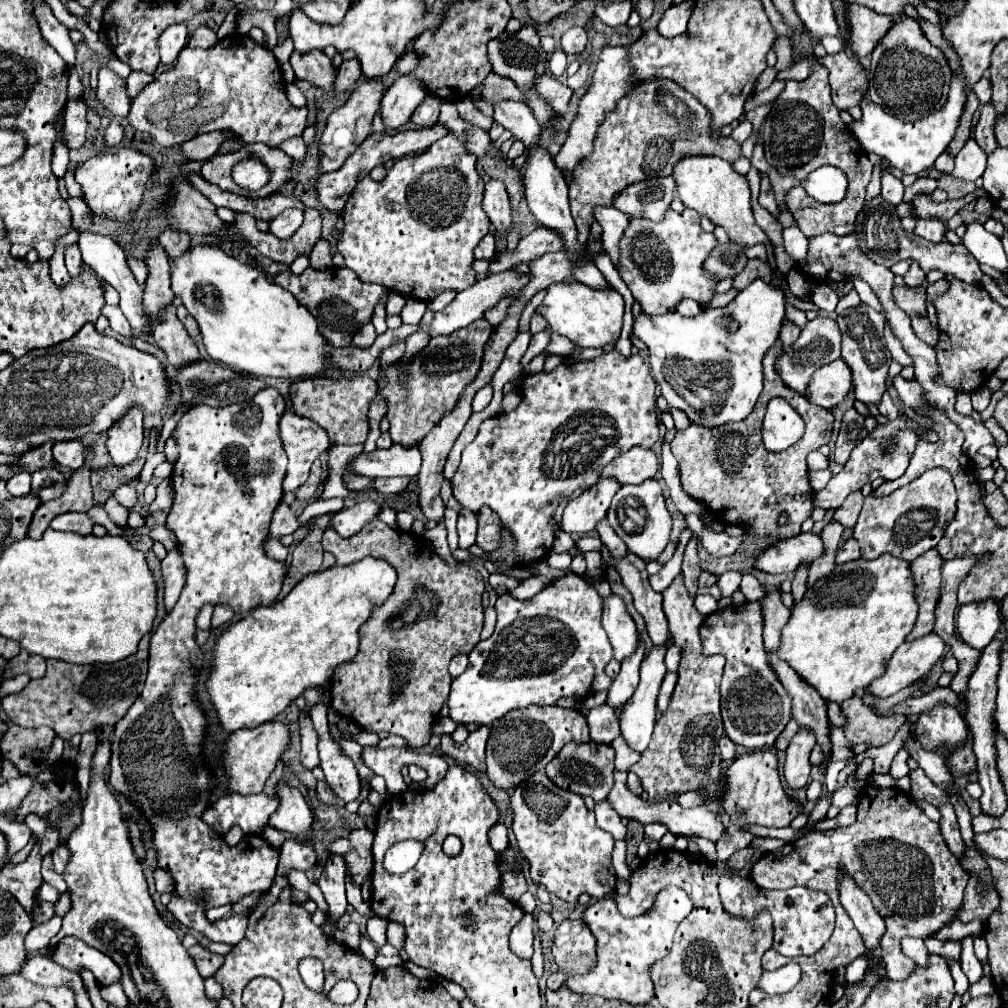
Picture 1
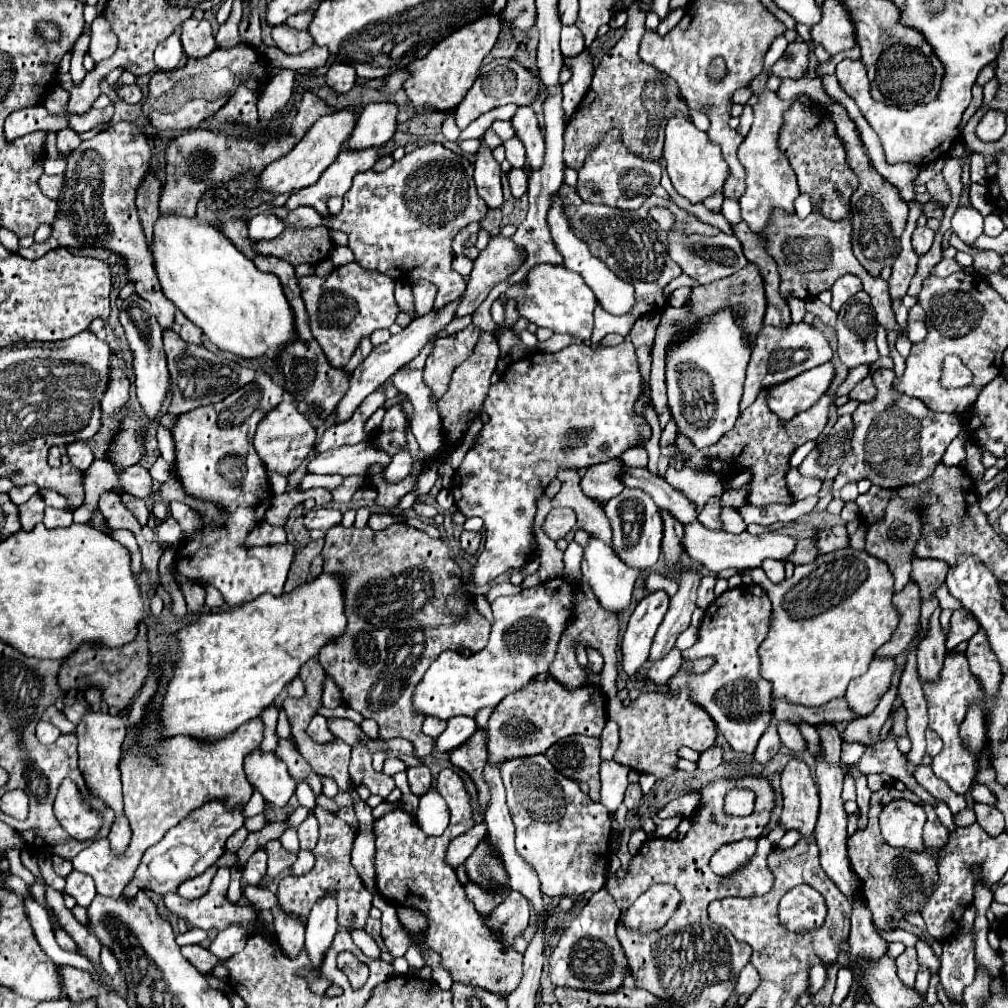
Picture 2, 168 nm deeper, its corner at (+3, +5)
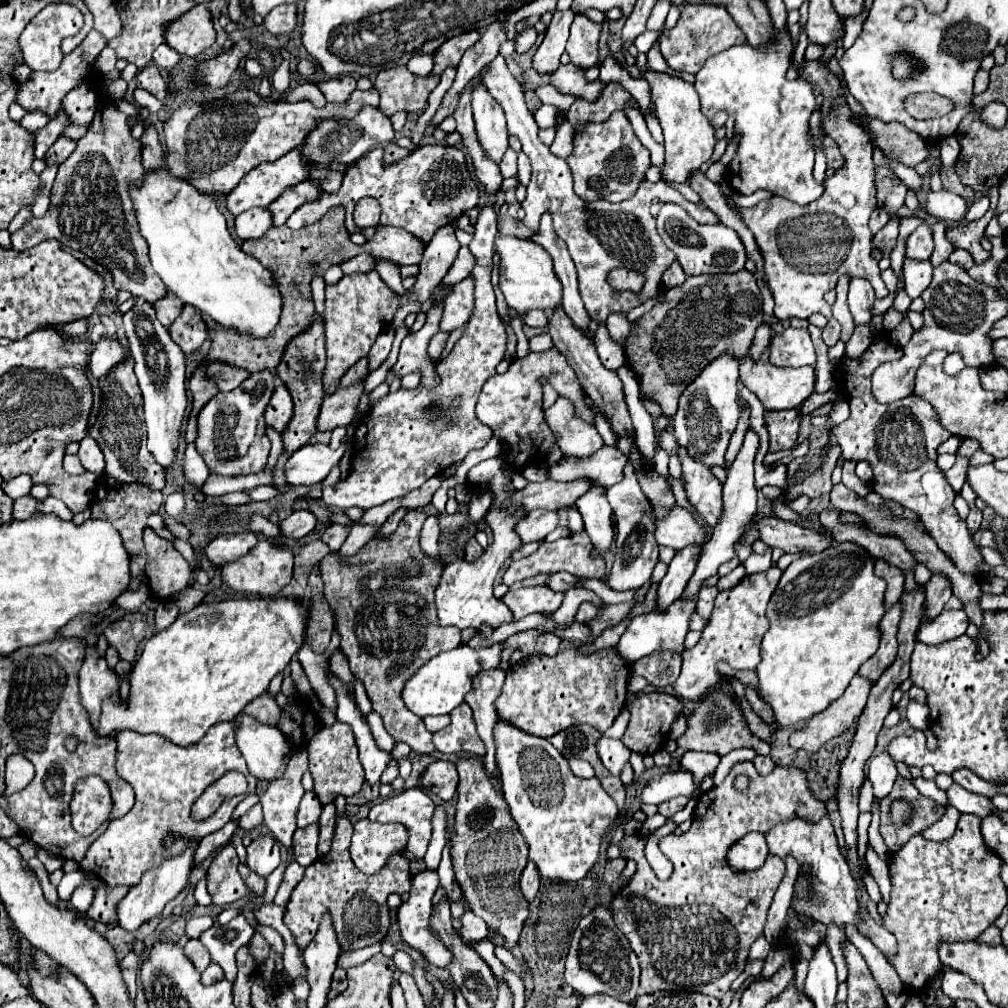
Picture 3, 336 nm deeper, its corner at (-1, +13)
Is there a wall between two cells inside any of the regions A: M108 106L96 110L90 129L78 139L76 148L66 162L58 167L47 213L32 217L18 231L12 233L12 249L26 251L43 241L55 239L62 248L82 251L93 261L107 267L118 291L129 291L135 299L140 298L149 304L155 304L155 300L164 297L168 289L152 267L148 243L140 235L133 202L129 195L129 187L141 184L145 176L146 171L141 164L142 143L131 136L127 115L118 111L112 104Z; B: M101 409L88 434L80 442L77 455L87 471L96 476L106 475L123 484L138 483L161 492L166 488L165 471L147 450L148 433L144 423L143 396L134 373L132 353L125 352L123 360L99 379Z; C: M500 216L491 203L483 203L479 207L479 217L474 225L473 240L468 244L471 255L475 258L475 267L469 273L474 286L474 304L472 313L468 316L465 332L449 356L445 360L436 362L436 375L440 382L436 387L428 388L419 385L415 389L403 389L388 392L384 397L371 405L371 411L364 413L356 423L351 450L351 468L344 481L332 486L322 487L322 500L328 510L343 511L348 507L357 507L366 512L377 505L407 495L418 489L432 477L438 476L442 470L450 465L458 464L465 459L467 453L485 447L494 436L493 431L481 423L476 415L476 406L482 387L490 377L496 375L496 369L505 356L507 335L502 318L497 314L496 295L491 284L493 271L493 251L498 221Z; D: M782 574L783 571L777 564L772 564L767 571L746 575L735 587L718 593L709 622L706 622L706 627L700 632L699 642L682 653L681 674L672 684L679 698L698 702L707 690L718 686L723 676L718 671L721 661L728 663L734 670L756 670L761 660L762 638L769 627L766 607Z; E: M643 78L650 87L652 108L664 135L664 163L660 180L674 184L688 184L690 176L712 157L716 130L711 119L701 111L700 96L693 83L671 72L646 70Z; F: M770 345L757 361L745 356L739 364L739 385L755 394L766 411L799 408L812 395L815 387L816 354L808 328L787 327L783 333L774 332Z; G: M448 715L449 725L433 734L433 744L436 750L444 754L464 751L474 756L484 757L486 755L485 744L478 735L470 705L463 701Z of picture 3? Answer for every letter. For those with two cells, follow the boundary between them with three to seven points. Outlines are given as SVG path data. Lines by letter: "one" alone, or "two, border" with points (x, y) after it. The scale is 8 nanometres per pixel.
A: one
B: two, border (88, 433), (103, 453), (105, 461), (104, 474)
C: one
D: one
E: one
F: two, border (769, 345), (769, 361), (774, 365), (782, 367), (813, 366)
G: one

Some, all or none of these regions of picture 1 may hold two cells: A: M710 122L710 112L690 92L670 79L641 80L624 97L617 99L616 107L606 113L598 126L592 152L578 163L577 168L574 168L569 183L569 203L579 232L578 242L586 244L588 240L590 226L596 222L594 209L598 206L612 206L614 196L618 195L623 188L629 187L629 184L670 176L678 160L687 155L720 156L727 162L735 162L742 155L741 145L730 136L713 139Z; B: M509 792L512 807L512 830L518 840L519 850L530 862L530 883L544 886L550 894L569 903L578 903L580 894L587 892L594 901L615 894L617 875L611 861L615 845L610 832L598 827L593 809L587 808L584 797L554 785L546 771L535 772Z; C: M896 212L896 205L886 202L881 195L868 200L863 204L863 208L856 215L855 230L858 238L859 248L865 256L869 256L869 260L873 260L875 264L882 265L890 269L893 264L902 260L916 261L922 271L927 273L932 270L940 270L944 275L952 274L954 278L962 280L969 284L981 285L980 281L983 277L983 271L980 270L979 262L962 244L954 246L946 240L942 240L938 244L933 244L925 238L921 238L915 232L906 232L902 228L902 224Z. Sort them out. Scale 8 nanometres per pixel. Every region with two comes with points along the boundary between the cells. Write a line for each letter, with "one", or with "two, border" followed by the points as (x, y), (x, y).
A: one
B: one
C: one

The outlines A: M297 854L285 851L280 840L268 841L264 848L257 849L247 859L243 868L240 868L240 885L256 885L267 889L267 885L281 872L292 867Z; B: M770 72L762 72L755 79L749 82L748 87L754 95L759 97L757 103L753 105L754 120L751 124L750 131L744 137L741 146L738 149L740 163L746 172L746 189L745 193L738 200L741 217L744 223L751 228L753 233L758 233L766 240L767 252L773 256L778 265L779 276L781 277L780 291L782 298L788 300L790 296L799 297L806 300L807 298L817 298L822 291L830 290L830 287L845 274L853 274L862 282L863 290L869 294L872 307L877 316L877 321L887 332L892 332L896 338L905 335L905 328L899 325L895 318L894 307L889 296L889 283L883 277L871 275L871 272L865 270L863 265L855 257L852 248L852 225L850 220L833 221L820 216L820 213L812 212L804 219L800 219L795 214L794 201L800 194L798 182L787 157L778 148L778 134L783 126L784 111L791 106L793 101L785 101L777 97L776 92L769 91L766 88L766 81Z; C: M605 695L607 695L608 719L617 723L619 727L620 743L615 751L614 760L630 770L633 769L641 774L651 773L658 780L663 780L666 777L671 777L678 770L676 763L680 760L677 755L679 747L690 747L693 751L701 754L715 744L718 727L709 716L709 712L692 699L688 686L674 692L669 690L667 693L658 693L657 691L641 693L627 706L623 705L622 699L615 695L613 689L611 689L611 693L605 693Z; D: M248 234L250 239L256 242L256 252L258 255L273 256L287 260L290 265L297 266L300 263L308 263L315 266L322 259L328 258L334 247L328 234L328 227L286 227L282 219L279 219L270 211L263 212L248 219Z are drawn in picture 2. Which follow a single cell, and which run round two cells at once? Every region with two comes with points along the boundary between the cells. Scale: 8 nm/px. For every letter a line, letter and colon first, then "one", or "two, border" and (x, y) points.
A: two, border (264, 848), (267, 858), (266, 869), (264, 875), (255, 884)
B: two, border (794, 214), (785, 213), (777, 209), (773, 213), (769, 225), (764, 231), (758, 233)
C: one
D: two, border (286, 227), (273, 238), (260, 239), (256, 242)

